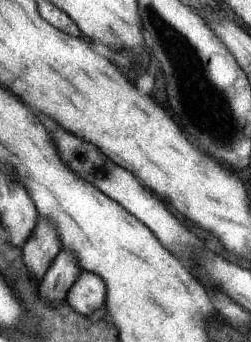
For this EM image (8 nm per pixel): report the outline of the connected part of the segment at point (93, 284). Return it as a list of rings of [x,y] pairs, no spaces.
[[[81,272],[77,278],[79,280],[75,280],[71,292],[67,291],[65,301],[75,309],[75,312],[89,316],[105,304],[105,282],[91,272]]]

